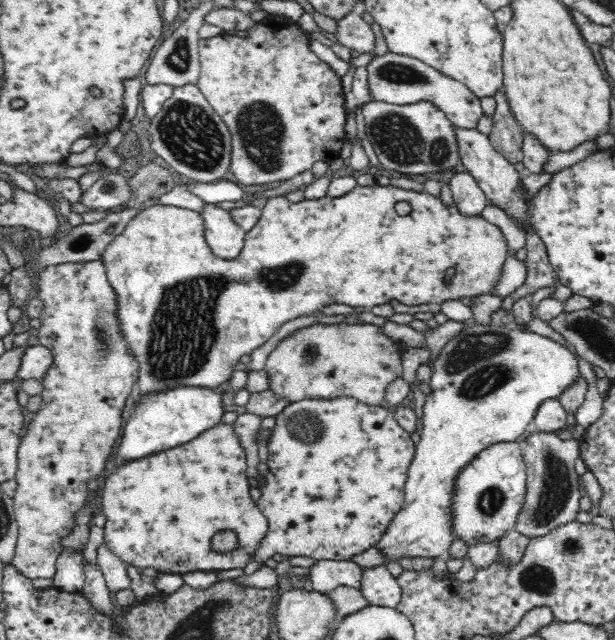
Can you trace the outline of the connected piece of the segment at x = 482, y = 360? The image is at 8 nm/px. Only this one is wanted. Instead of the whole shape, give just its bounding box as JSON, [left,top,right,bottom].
[377,323,582,558]

